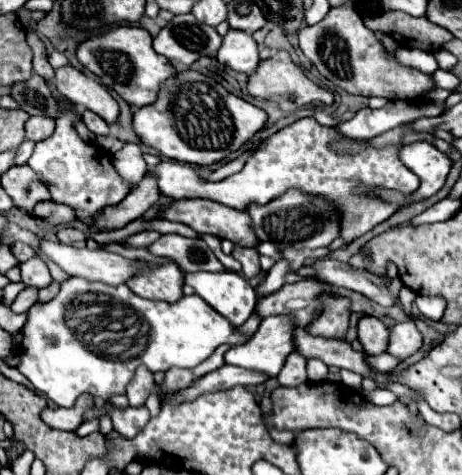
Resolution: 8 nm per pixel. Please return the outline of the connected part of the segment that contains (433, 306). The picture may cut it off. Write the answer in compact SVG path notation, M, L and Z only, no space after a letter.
M417 295L415 297L415 305L419 309L421 315L425 315L427 319L441 319L441 311L445 309L445 301L443 299L435 299L435 297L423 297L423 295Z

